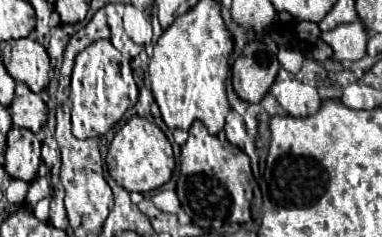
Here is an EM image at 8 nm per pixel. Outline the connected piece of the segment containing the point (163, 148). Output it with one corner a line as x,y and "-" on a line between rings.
141,116
129,118
127,124
115,134
105,162
111,178
119,186
123,186
127,192
141,192
141,194
157,190
163,184
167,184
175,170
175,158
169,140
153,122

